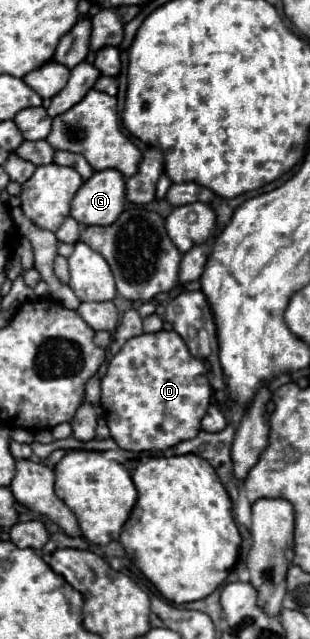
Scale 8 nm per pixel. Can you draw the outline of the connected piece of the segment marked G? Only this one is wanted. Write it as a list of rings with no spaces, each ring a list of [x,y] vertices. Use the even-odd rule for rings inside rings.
[[[115,169],[93,173],[71,201],[71,217],[81,225],[111,225],[125,205],[125,177]]]

